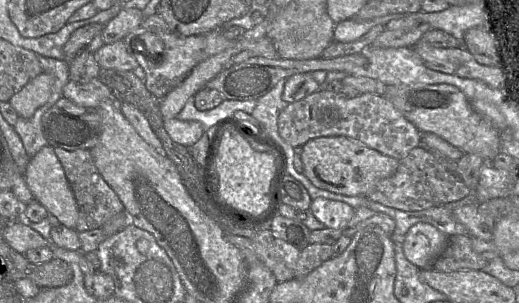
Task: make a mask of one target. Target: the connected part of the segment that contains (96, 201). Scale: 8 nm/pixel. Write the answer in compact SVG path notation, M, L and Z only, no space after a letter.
M56 147L54 151L64 168L65 175L77 203L79 217L74 229L76 232L80 233L82 231L101 228L110 218L125 211L124 205L118 195L98 171L90 150L68 151Z

